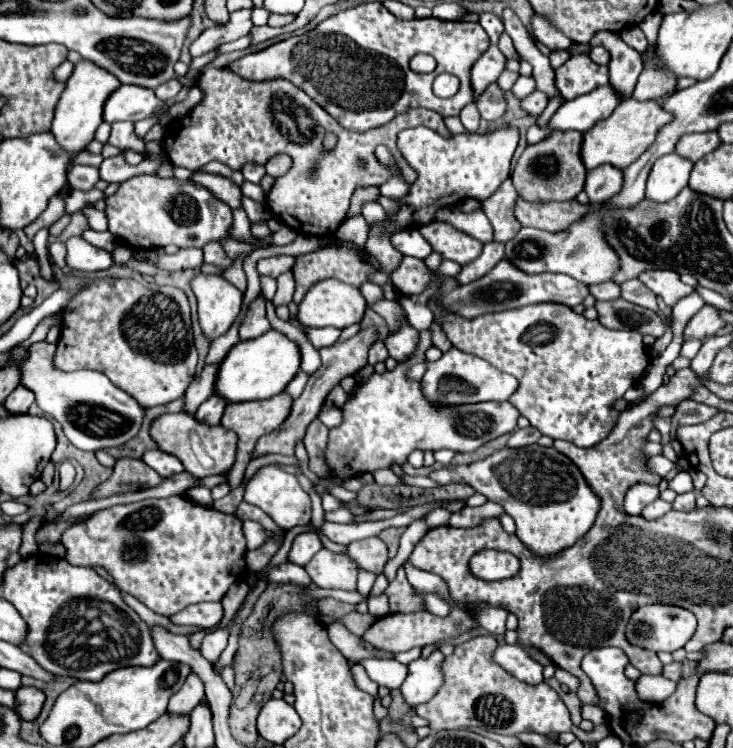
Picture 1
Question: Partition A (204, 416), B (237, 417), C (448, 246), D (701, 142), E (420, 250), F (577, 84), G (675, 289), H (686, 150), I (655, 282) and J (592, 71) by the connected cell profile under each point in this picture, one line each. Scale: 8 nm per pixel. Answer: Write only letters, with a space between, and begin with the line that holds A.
A
B
C
D H
E
F J
G I

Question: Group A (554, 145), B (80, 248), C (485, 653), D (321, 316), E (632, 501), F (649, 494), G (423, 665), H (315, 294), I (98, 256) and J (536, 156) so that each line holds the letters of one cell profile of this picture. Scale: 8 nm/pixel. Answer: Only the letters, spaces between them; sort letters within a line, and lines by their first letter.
A J
B I
C
D H
E F
G

